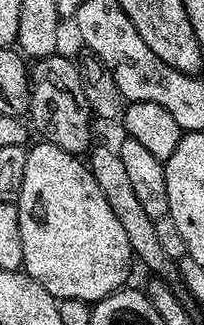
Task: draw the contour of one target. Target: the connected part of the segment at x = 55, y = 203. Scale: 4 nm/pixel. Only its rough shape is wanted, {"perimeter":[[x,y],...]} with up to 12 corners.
{"perimeter":[[46,141],[17,202],[22,270],[92,305],[133,263],[88,164]]}

